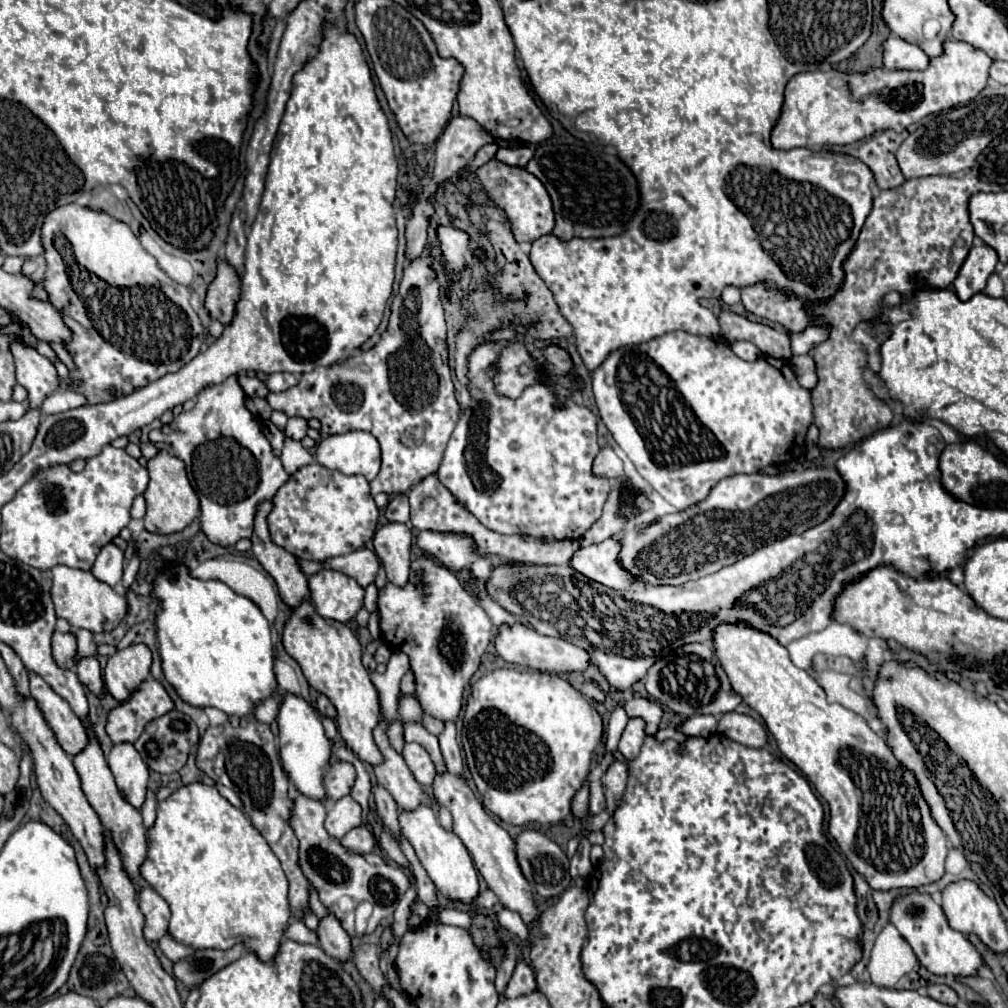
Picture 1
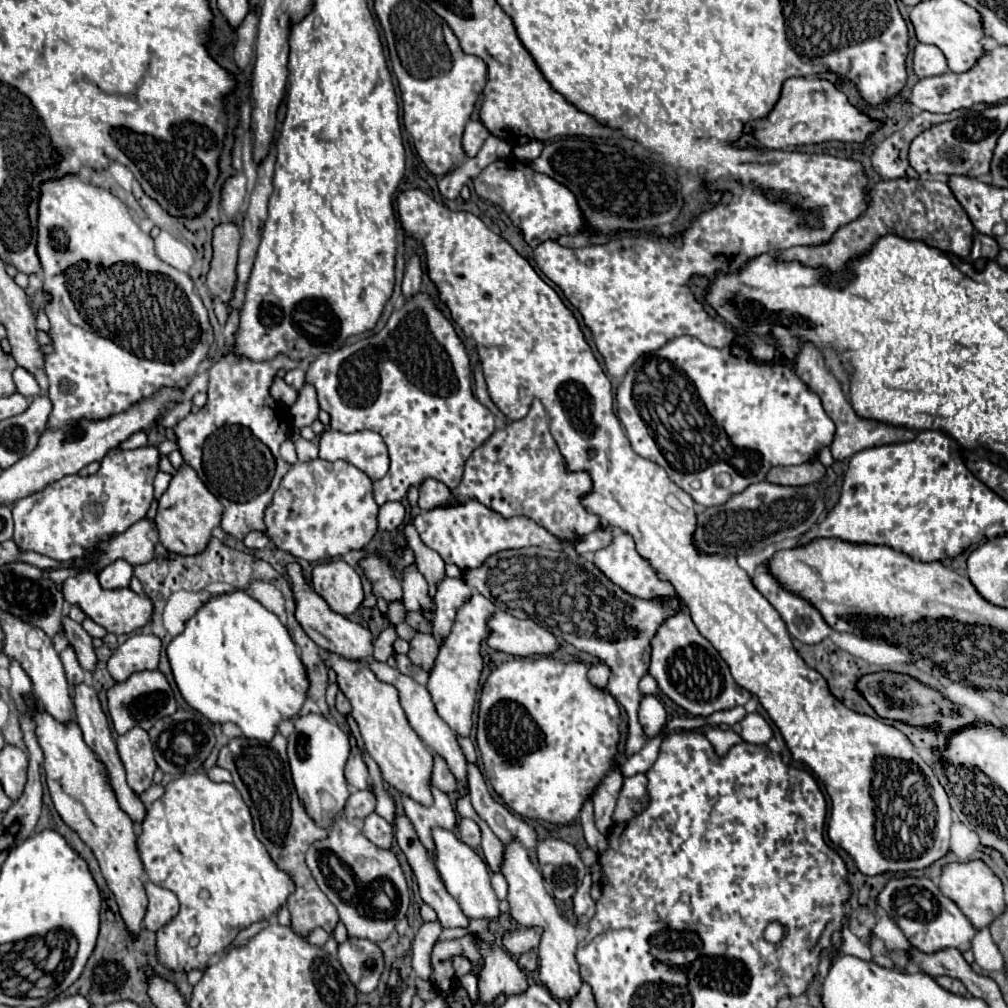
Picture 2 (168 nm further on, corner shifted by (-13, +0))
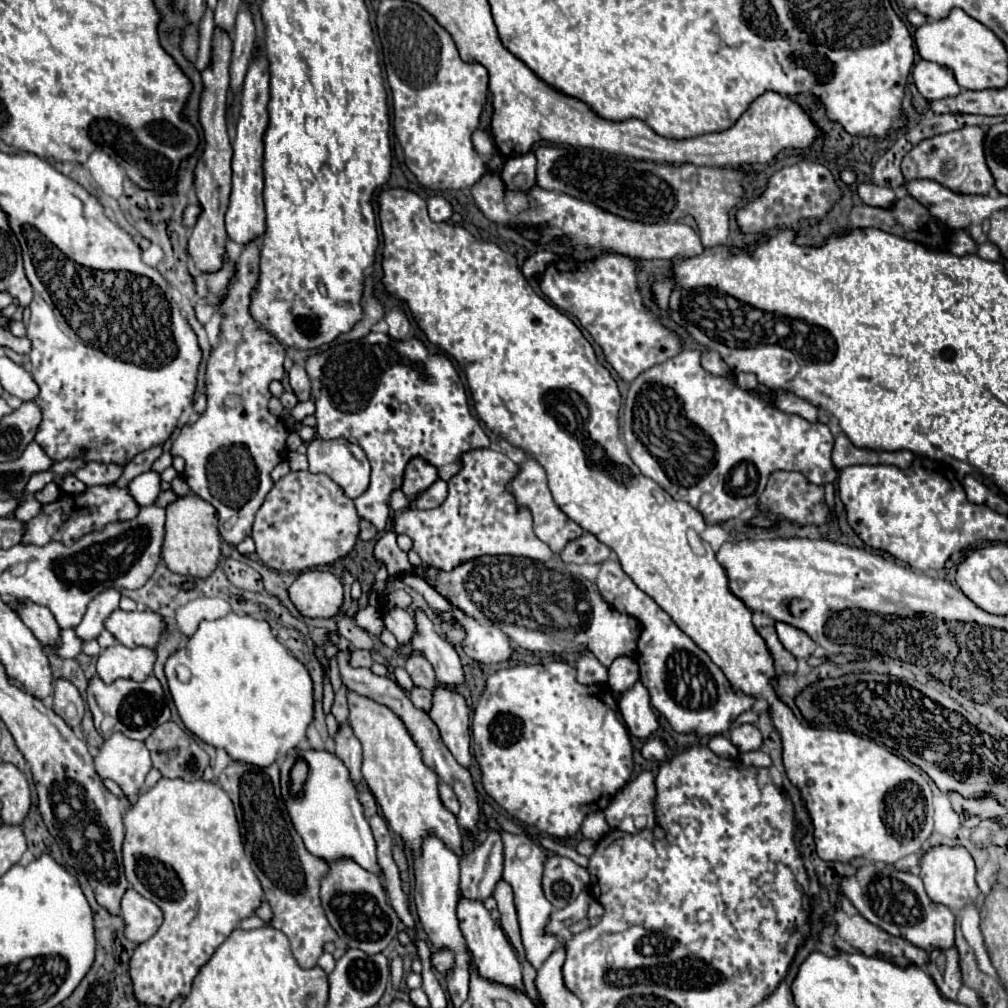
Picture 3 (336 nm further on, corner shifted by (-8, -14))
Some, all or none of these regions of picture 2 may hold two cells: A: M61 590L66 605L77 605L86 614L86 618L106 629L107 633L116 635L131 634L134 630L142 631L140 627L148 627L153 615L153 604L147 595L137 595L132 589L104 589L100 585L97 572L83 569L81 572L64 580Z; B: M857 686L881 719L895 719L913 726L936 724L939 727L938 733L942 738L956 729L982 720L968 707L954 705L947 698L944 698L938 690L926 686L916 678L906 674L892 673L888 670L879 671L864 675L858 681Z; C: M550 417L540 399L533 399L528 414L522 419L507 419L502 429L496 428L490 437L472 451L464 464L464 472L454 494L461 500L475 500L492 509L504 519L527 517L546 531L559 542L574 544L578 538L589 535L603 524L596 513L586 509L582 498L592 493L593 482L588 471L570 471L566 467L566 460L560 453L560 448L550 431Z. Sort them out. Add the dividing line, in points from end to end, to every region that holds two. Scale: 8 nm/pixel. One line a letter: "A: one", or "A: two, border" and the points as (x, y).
A: one
B: one
C: one

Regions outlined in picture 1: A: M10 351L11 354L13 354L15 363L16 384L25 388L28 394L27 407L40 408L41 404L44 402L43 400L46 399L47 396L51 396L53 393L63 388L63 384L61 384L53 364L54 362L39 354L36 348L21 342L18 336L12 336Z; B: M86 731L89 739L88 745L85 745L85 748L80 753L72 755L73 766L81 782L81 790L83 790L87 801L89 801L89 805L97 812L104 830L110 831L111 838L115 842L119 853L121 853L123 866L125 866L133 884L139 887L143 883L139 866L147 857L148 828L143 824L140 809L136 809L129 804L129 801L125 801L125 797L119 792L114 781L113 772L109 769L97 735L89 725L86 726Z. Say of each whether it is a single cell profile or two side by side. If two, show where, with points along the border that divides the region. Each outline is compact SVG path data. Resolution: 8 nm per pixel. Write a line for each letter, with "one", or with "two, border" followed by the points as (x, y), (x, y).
A: one
B: one

